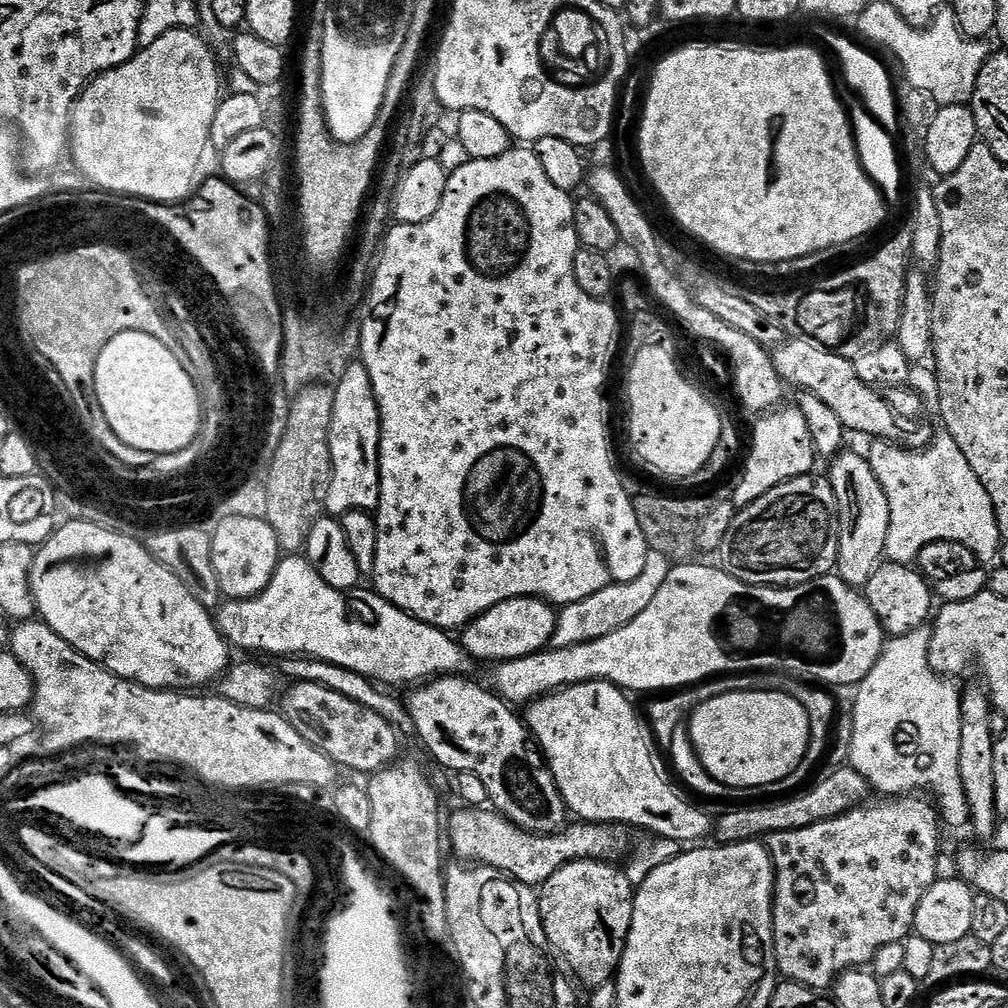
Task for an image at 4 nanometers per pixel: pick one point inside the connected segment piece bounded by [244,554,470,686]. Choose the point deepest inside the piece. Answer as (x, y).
(366, 634)

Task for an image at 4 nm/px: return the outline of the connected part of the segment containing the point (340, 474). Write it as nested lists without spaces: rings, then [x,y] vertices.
[[[349,363],[340,385],[335,385],[334,418],[330,422],[330,458],[332,459],[332,481],[324,499],[324,510],[329,517],[339,518],[347,512],[372,512],[380,507],[380,411],[370,386],[370,374],[363,363]]]

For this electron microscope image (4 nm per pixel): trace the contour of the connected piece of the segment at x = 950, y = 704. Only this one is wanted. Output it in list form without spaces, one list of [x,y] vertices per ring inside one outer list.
[[[881,662],[874,666],[874,670],[870,670],[870,674],[866,679],[861,680],[856,692],[856,705],[852,708],[852,745],[848,748],[848,756],[850,759],[850,767],[858,774],[862,774],[862,778],[866,778],[869,785],[873,789],[876,788],[880,792],[885,792],[885,797],[900,798],[903,792],[912,792],[908,794],[916,794],[919,788],[929,788],[932,792],[956,792],[960,775],[958,774],[958,742],[962,738],[962,722],[960,721],[960,697],[961,693],[956,692],[955,683],[949,682],[945,677],[937,674],[926,662],[920,664],[887,664]]]

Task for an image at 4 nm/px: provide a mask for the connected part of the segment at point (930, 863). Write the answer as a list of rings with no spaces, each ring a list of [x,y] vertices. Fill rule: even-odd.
[[[920,798],[909,799],[912,800],[909,804],[884,802],[888,804],[880,804],[877,808],[872,808],[873,806],[856,808],[855,811],[848,812],[844,816],[815,824],[809,828],[803,828],[797,832],[768,833],[766,847],[772,859],[772,867],[776,870],[776,891],[772,898],[772,933],[776,939],[776,967],[779,975],[785,981],[801,984],[807,988],[828,990],[849,969],[863,969],[865,966],[871,965],[880,948],[908,940],[916,922],[918,902],[922,898],[922,894],[926,894],[930,885],[937,881],[936,860],[940,857],[942,851],[939,828],[939,824],[942,824],[941,817],[938,815],[937,809],[935,812],[926,801],[916,799]],[[796,940],[824,940],[824,944],[820,944],[820,948],[800,948],[800,944],[796,944]]]

